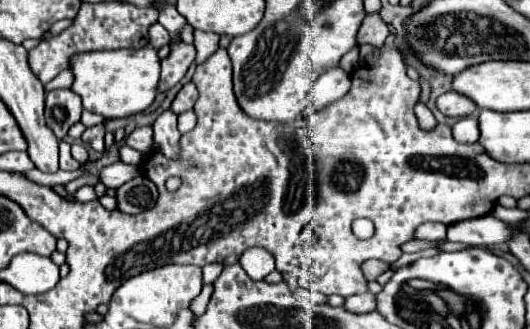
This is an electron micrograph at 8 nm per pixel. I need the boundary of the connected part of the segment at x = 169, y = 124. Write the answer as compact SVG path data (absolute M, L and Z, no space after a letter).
M167 109L163 111L155 123L153 123L153 143L155 143L155 149L159 149L161 153L169 155L169 159L175 159L177 153L179 153L179 131L177 131L177 115Z

